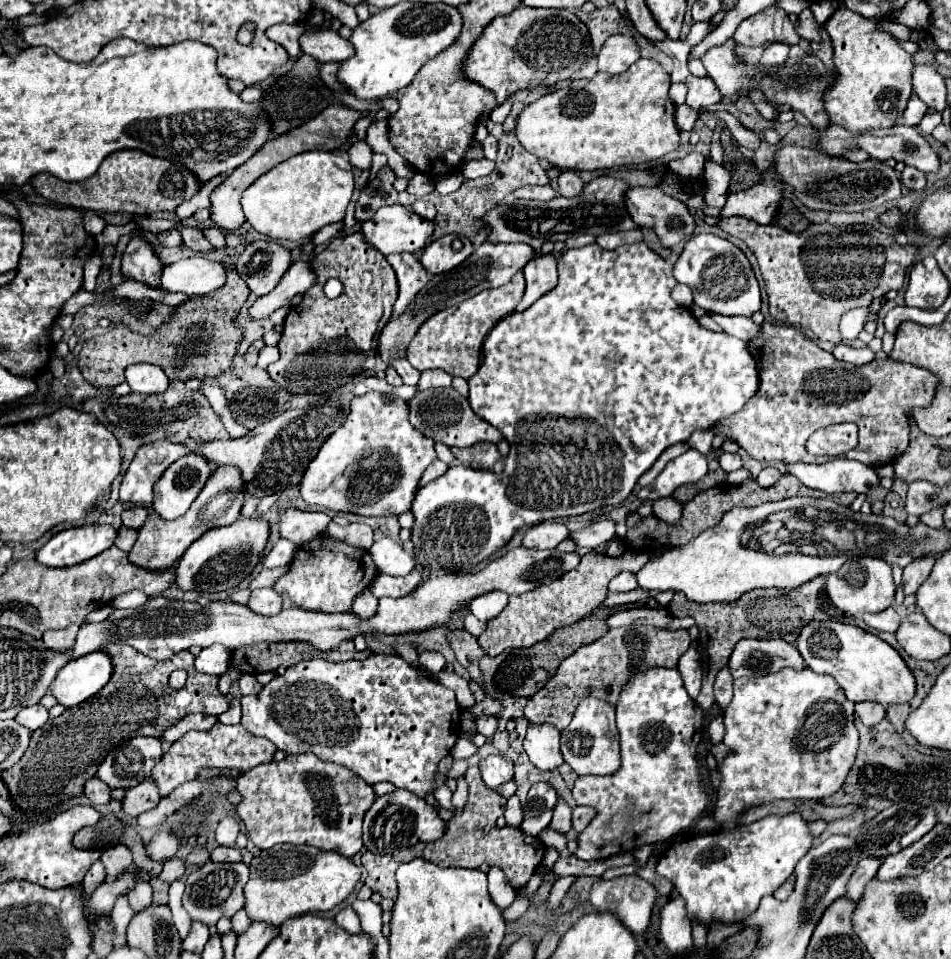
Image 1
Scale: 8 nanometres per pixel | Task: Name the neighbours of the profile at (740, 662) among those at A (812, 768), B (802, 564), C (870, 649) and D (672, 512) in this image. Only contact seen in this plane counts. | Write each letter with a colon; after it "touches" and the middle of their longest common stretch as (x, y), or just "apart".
A: touches (770, 673)
B: apart
C: touches (799, 653)
D: apart

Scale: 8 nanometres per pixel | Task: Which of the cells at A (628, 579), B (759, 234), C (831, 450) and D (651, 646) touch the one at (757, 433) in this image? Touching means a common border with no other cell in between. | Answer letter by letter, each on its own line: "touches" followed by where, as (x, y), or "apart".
A: apart
B: touches (794, 326)
C: touches (827, 426)
D: apart

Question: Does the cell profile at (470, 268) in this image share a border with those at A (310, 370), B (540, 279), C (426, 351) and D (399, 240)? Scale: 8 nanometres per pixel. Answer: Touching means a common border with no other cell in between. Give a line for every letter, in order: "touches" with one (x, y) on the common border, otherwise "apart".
A: touches (381, 331)
B: touches (526, 263)
C: touches (454, 306)
D: apart

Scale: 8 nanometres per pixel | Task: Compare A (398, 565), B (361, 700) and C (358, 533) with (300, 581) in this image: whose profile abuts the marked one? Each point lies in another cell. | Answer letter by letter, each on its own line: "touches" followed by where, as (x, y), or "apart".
A: touches (373, 560)
B: apart
C: touches (346, 541)

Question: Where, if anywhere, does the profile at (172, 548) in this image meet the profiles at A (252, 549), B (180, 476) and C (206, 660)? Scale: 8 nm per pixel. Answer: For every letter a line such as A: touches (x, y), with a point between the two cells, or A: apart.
A: touches (202, 535)
B: touches (188, 509)
C: apart

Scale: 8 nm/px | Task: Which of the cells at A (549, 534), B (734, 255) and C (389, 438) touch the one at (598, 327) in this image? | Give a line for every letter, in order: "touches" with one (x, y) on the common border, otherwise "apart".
A: touches (544, 521)
B: touches (673, 274)
C: touches (413, 498)

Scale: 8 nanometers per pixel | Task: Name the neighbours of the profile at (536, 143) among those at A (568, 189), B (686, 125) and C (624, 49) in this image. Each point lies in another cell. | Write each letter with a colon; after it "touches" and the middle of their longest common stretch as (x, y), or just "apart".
A: touches (572, 170)
B: touches (675, 120)
C: touches (622, 71)

